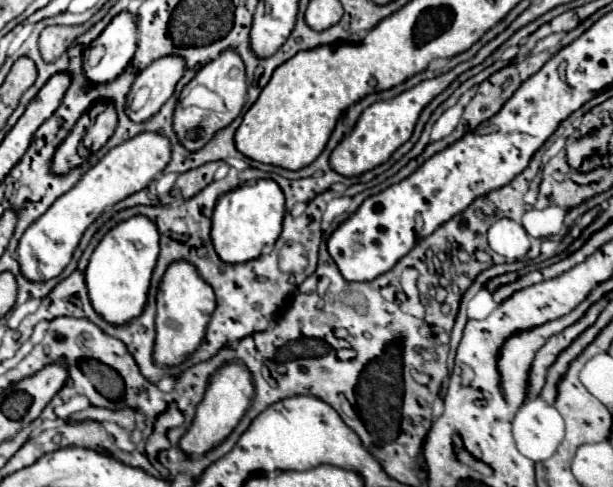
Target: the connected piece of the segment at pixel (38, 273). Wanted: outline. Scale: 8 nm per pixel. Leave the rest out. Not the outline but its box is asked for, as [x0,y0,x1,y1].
[19,132,171,282]

